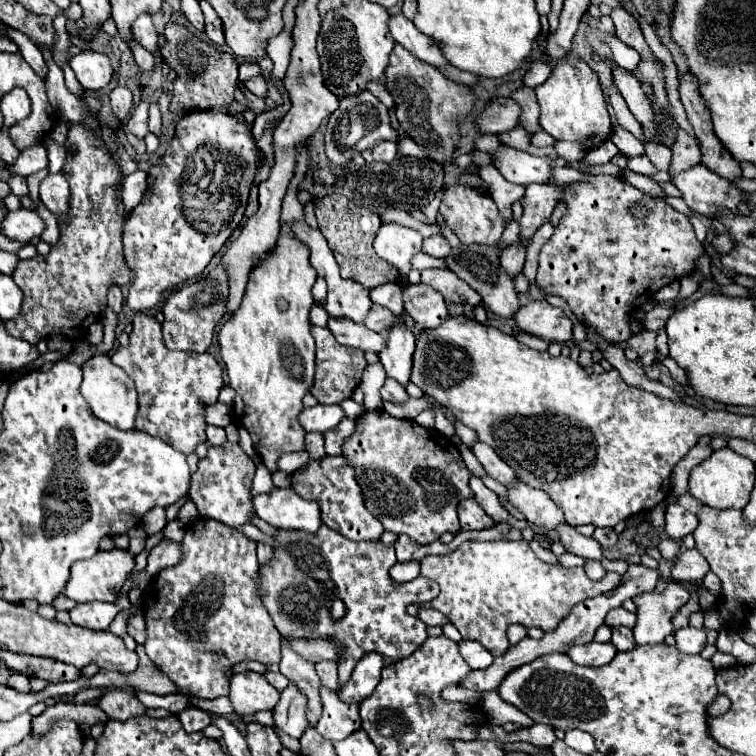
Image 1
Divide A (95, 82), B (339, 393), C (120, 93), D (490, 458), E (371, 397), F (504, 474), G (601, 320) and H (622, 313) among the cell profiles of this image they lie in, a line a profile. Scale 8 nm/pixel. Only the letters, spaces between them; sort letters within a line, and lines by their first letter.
A
B
C
D F
E
G H

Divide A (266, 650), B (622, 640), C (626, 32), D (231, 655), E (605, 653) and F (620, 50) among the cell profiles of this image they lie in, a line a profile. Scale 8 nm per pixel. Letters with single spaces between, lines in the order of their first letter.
A D
B
C
E
F

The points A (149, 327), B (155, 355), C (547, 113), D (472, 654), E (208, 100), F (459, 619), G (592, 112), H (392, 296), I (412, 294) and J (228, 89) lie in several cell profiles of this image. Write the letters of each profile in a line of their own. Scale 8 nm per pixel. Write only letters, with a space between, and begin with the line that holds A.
A B
C G
D
E J
F
H
I

